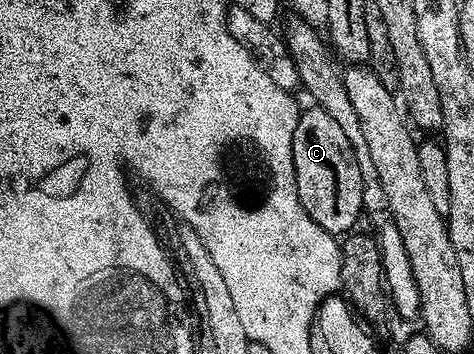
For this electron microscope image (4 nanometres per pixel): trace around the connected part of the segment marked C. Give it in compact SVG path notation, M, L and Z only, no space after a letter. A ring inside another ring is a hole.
M311 106L295 121L296 129L292 139L294 174L298 186L298 198L318 226L333 234L348 234L353 231L356 219L364 212L362 202L362 174L356 165L354 150L346 134L334 120L319 106Z

